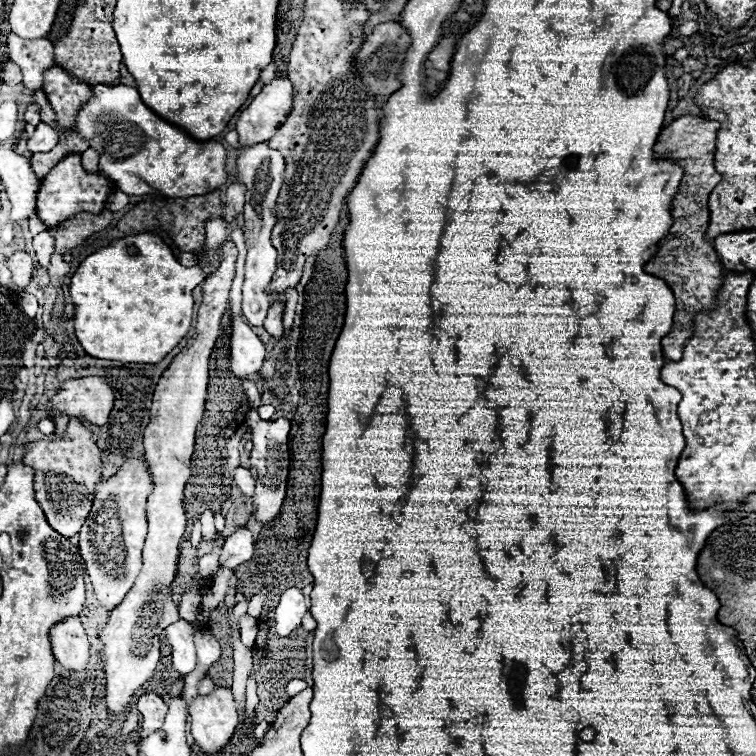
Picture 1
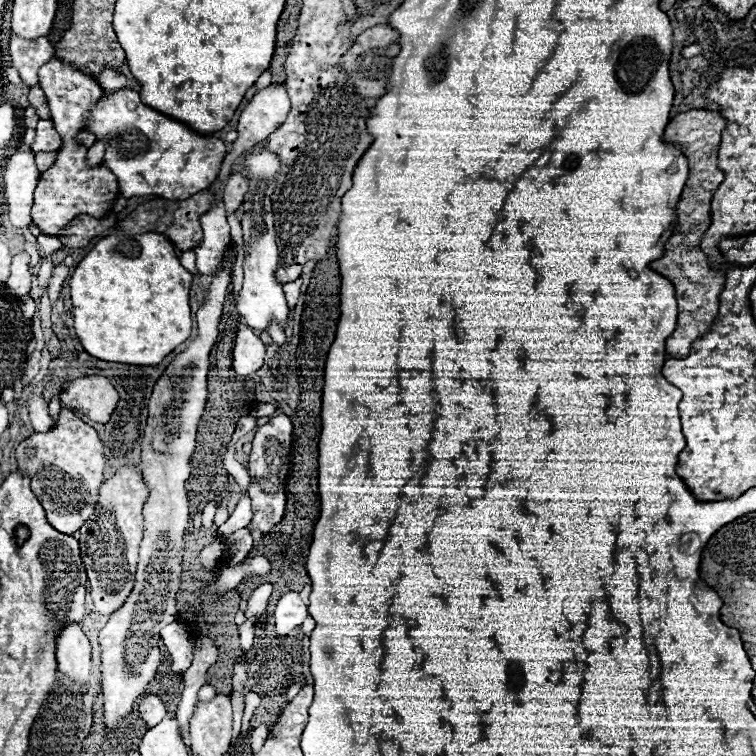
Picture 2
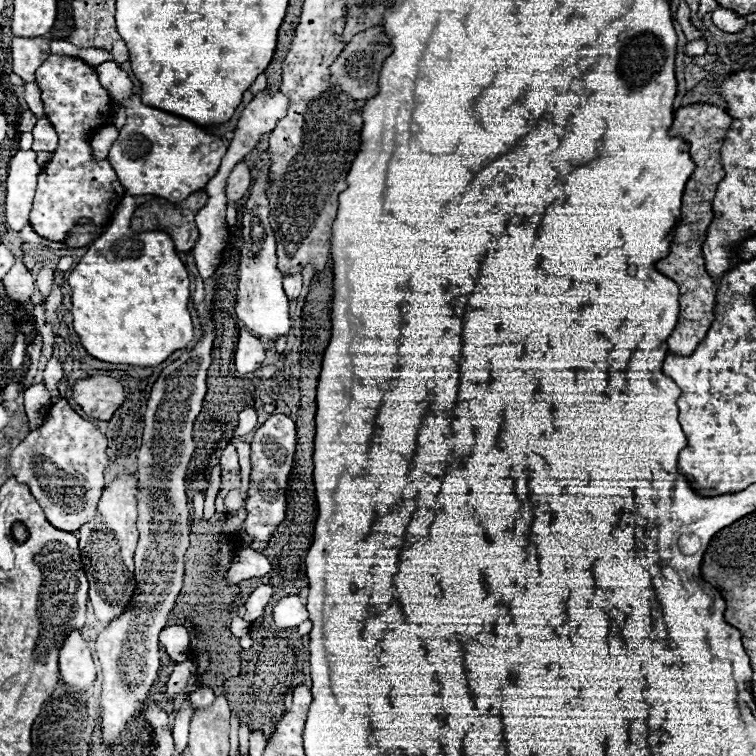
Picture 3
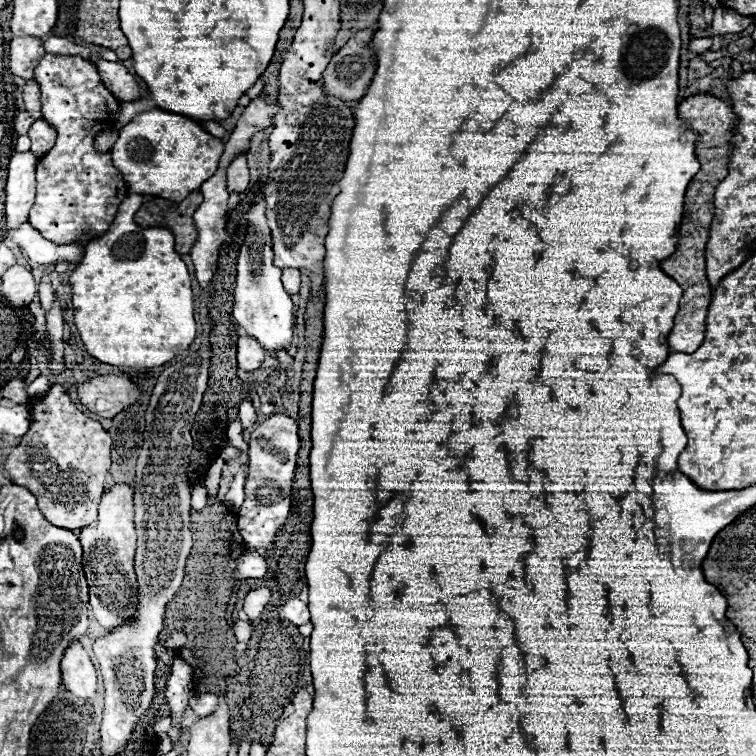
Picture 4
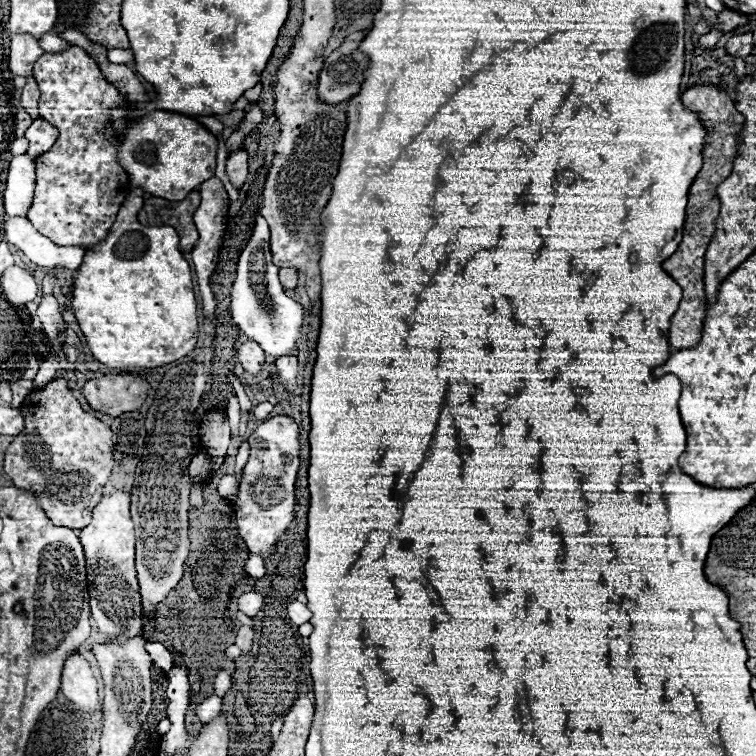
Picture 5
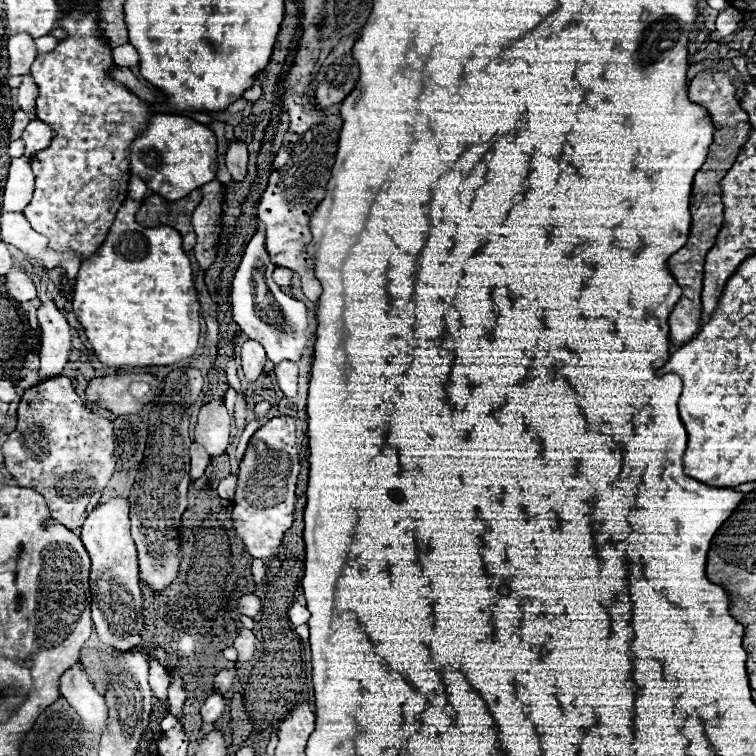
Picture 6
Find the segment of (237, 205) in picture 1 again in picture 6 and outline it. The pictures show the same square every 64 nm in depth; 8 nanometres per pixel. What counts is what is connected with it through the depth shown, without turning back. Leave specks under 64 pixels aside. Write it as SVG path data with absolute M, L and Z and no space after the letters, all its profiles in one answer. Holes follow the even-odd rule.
M242 140L230 142L230 146L226 150L226 168L232 174L234 182L240 182L246 176L246 162L248 162L246 142L242 142Z

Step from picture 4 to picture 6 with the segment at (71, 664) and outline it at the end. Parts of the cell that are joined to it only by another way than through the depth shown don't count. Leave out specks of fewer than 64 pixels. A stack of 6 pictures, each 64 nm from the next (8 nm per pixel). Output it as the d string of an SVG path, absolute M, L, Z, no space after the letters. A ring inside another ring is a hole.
M82 664L72 666L60 678L60 694L70 702L82 720L82 726L96 736L102 736L108 724L108 708L104 696L94 690Z

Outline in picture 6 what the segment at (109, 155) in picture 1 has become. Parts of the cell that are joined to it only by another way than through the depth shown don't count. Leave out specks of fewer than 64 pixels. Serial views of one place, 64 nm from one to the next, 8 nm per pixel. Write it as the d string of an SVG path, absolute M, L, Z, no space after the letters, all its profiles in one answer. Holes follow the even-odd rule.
M154 114L148 128L130 146L130 170L132 174L140 176L154 194L164 196L166 200L180 200L192 190L216 180L216 170L218 170L216 156L218 156L216 154L216 134L208 126L192 118L184 118L184 116Z

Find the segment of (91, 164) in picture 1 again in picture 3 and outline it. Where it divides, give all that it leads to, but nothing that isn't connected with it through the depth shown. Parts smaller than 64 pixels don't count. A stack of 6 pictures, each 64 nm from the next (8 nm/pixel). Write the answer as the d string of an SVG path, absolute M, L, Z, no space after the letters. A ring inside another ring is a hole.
M106 126L102 130L98 130L92 138L92 152L94 152L94 158L96 160L104 160L108 156L108 150L112 148L114 140L118 138L118 130L114 126Z

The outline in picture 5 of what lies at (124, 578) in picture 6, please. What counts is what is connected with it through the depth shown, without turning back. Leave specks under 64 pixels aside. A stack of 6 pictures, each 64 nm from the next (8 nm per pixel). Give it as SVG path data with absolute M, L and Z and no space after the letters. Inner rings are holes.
M122 490L112 492L100 500L92 512L92 522L82 528L80 534L88 564L92 618L108 642L114 642L118 638L134 638L142 628L140 592L134 566L134 540L134 524L130 520L130 494Z

